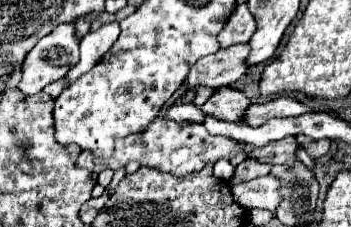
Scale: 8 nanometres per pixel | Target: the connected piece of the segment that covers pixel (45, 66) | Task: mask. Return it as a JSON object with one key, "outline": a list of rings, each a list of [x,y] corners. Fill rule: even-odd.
{"outline":[[[60,24],[60,26],[56,26],[50,34],[40,38],[38,44],[24,58],[24,64],[22,64],[24,76],[22,76],[20,84],[18,84],[18,88],[24,94],[32,96],[32,94],[38,94],[40,90],[44,90],[46,84],[64,78],[64,74],[78,62],[78,46],[80,46],[80,38],[76,36],[74,24]]]}

